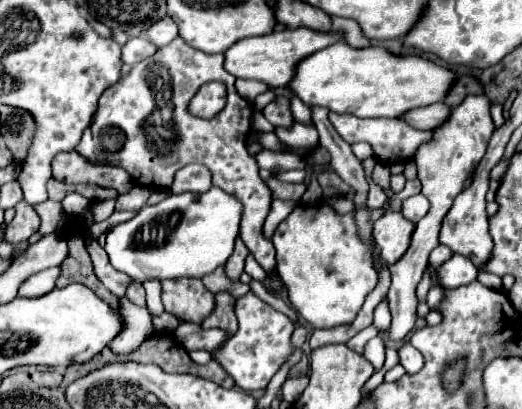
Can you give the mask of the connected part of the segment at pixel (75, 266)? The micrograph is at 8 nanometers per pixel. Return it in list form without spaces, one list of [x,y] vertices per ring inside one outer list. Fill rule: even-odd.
[[[77,222],[71,224],[71,228],[67,228],[63,232],[65,240],[67,240],[67,246],[69,246],[69,254],[67,254],[67,260],[63,260],[61,264],[61,276],[57,278],[55,286],[61,288],[61,286],[67,286],[71,282],[79,282],[79,284],[85,284],[87,288],[91,288],[101,300],[107,300],[107,304],[111,304],[111,308],[115,310],[117,308],[117,302],[119,298],[113,296],[101,282],[99,278],[95,276],[93,272],[93,262],[87,254],[87,248],[85,248],[85,236],[83,236],[83,230]]]

